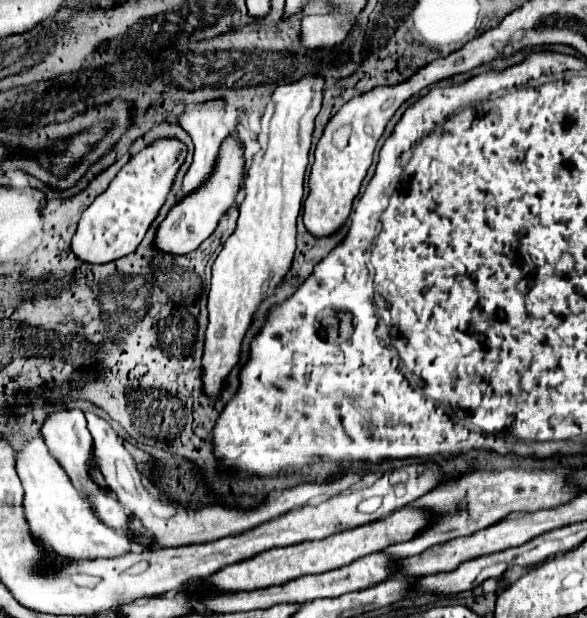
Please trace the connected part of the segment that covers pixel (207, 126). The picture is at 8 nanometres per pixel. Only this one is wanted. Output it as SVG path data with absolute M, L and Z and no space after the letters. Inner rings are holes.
M223 97L219 99L209 99L201 105L185 105L185 109L181 111L181 115L175 115L179 119L179 125L191 135L193 143L195 143L195 153L193 153L193 163L183 179L183 191L181 191L181 197L191 193L193 189L197 189L197 185L201 185L201 181L205 181L209 177L209 171L213 169L215 165L215 159L217 159L217 153L219 153L219 147L223 143L223 139L229 135L229 127L223 123L223 115L225 115L225 107L227 107L227 101Z

